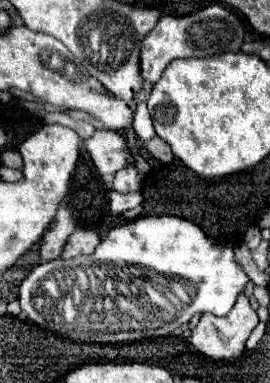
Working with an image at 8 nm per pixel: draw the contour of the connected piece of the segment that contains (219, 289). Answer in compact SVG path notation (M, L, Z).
M146 216L116 226L90 256L54 260L32 268L22 280L18 302L34 324L70 336L72 340L94 340L96 344L122 344L144 338L170 336L194 314L226 316L248 284L248 276L234 258L232 244L216 244L196 224L176 216Z

